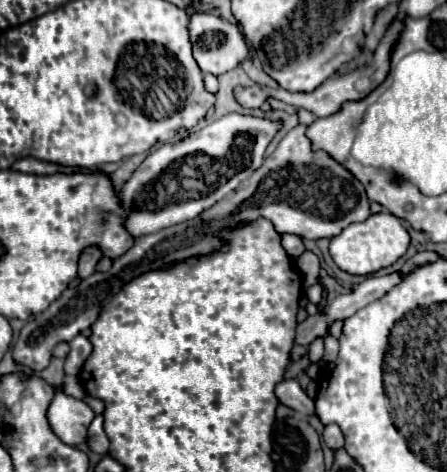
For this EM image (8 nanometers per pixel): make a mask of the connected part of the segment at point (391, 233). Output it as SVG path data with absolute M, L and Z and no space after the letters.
M381 211L377 215L369 215L361 223L349 225L347 229L343 229L343 233L333 237L329 253L339 269L351 275L371 275L383 267L393 265L399 257L405 255L407 247L409 247L409 233L403 227L403 223L389 211Z

